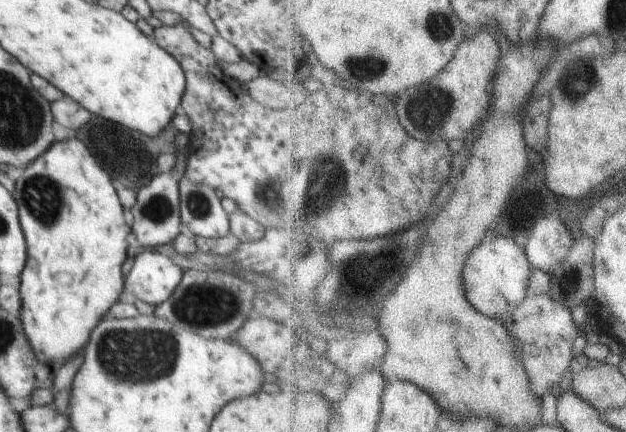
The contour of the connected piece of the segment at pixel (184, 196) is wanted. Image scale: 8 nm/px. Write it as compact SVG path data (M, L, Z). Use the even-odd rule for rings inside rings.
M183 175L179 181L183 228L209 240L230 234L230 214L221 205L221 195L205 183L193 183Z

